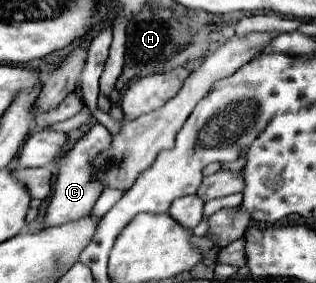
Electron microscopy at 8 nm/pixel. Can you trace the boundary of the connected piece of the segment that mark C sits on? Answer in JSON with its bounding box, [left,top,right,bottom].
[44,123,112,227]

